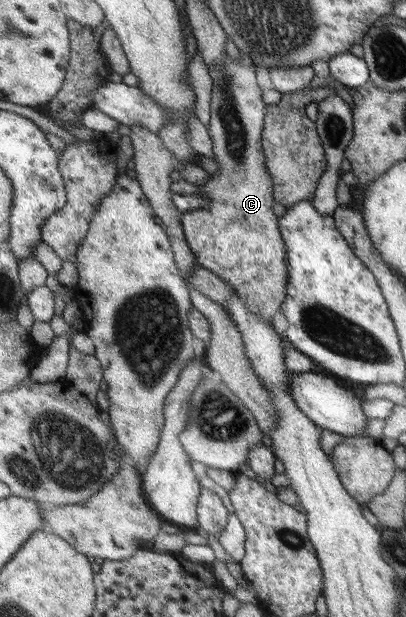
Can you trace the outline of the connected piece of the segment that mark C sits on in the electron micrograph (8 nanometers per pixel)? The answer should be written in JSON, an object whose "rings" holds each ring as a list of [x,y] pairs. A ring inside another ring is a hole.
{"rings":[[[225,54],[223,62],[211,66],[210,76],[213,79],[211,92],[211,115],[208,133],[212,139],[213,159],[220,165],[215,173],[209,173],[209,179],[199,183],[203,190],[199,196],[205,198],[205,207],[181,214],[184,235],[191,247],[197,263],[215,272],[223,278],[242,297],[258,317],[273,323],[275,313],[281,311],[281,304],[288,299],[289,261],[288,243],[285,242],[281,229],[277,227],[277,217],[273,213],[273,179],[268,172],[267,158],[263,148],[263,131],[267,105],[257,85],[255,67],[251,57],[241,55],[239,63]],[[241,73],[253,73],[253,85],[257,85],[257,97],[241,87]]]}

